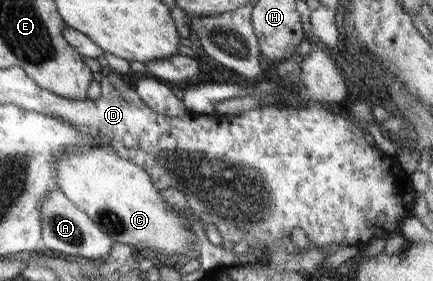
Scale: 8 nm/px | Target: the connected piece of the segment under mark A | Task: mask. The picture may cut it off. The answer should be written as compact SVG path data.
M61 189L52 190L48 197L42 200L40 215L41 229L43 229L40 250L51 248L51 250L57 250L63 254L75 254L75 256L79 256L79 262L102 261L107 258L114 241L78 206L75 206Z

